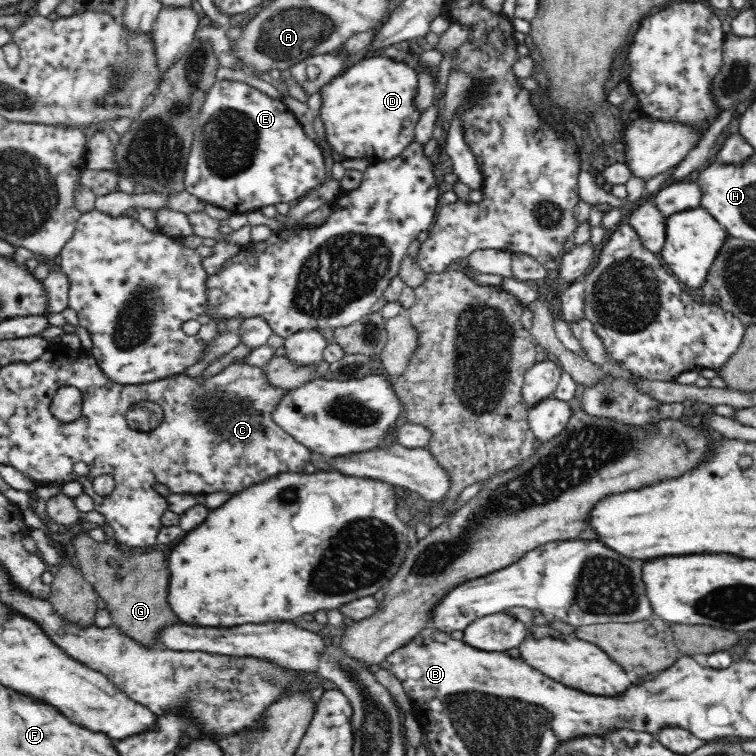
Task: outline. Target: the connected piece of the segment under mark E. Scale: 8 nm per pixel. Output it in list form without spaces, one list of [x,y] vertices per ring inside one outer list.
[[[216,81],[205,96],[192,133],[194,138],[184,170],[187,192],[229,212],[244,213],[280,202],[292,202],[306,196],[326,180],[323,149],[314,139],[308,138],[302,125],[281,99],[268,97],[248,84]]]

